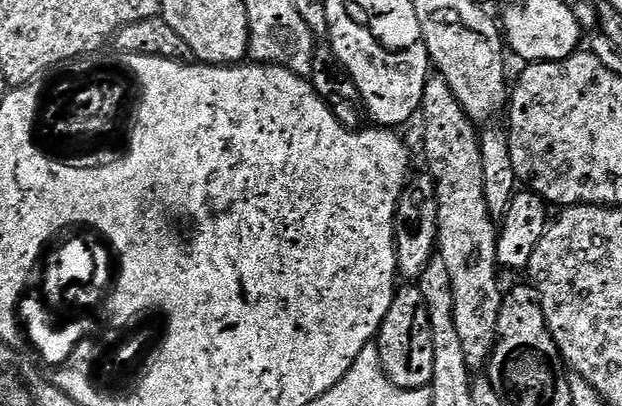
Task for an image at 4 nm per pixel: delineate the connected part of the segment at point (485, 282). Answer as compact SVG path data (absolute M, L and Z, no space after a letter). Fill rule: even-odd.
M438 73L432 74L423 86L423 100L417 115L420 120L424 119L423 155L431 166L429 174L435 182L439 226L437 255L445 261L449 281L453 281L453 321L457 321L457 334L461 336L468 368L483 369L495 348L497 317L501 313L504 292L499 291L501 271L497 253L501 243L497 238L497 223L491 218L485 201L480 132Z

